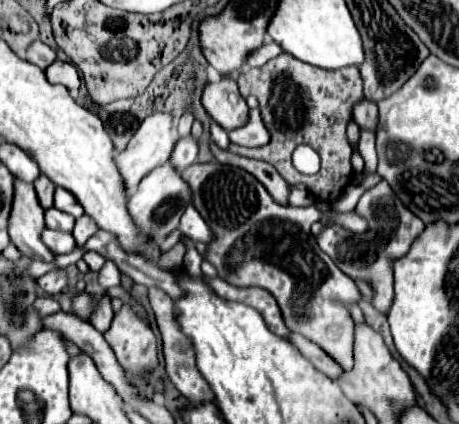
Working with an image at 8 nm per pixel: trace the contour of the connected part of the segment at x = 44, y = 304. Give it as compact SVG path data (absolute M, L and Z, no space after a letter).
M38 297L34 305L36 305L36 309L40 311L42 317L48 317L50 313L60 311L60 303L56 303L56 299L52 299L52 297Z

